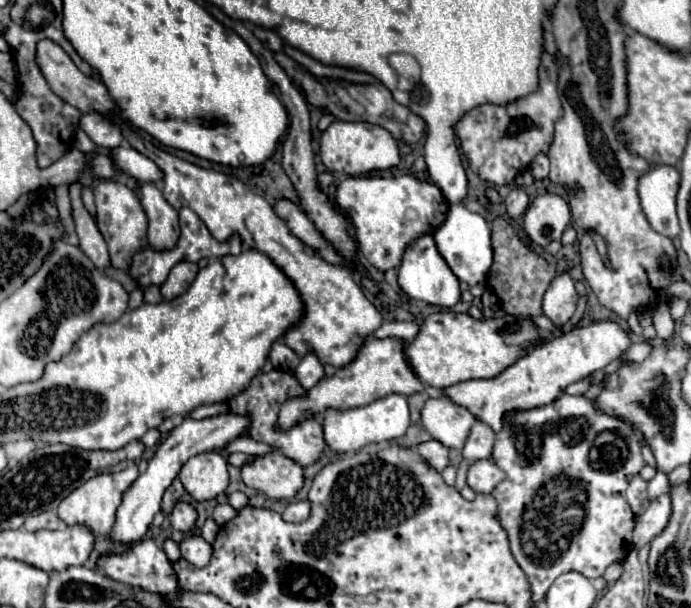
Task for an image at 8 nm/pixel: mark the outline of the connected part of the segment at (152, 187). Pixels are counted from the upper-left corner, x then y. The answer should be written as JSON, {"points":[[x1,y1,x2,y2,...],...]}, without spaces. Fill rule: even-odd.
{"points":[[144,184,140,190,140,202,148,216,148,244,156,252,172,250,180,236,178,212,164,200,156,184]]}

